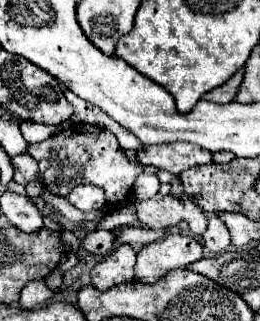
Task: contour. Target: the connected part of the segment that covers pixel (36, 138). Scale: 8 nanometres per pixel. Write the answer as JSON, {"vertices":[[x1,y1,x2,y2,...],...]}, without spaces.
{"vertices":[[25,121,21,125,21,133,27,143,39,143,39,141,55,135,57,131,59,131,57,125,37,125,37,123,29,123,29,121]]}

